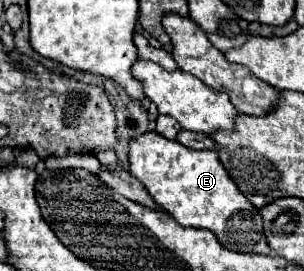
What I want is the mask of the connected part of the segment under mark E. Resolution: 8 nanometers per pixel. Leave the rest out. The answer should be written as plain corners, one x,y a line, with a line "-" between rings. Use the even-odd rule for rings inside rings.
145,132
129,142
129,172
181,226
207,228
233,252
271,254
257,208
235,186
219,162
217,150
191,150
157,132

